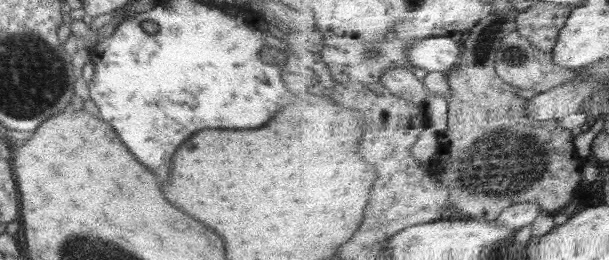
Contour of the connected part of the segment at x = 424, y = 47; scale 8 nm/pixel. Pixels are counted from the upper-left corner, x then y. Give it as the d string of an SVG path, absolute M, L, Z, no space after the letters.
M452 36L428 37L410 49L412 64L428 72L447 72L459 65L464 49Z

